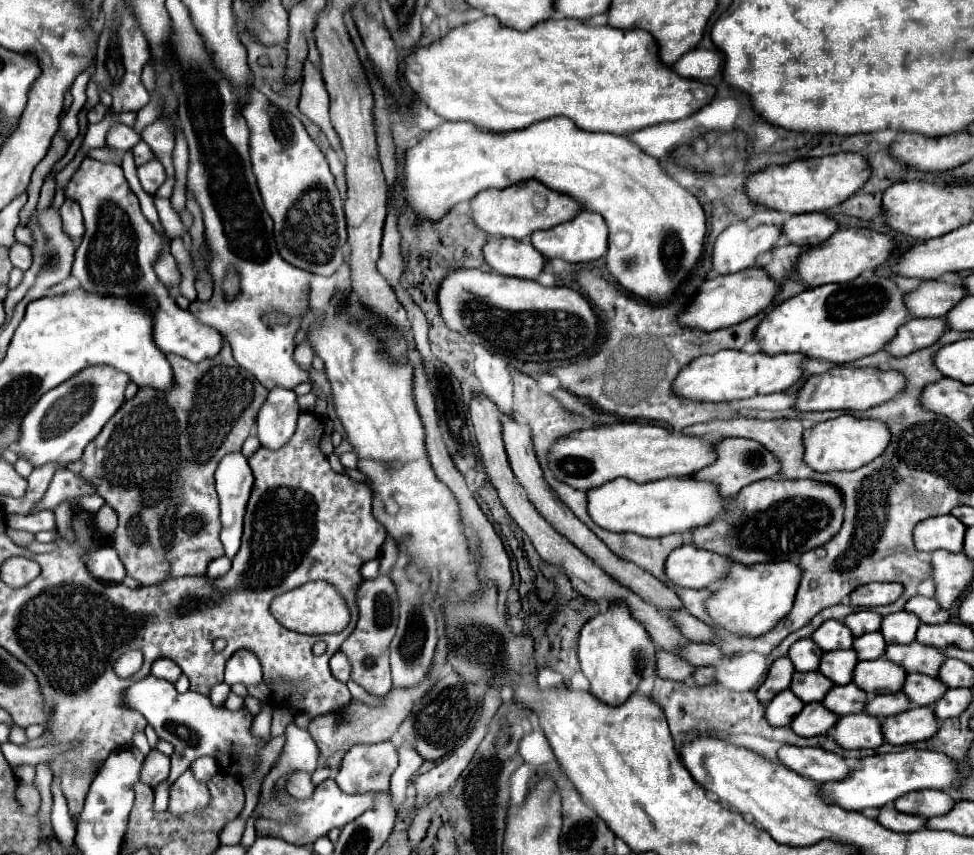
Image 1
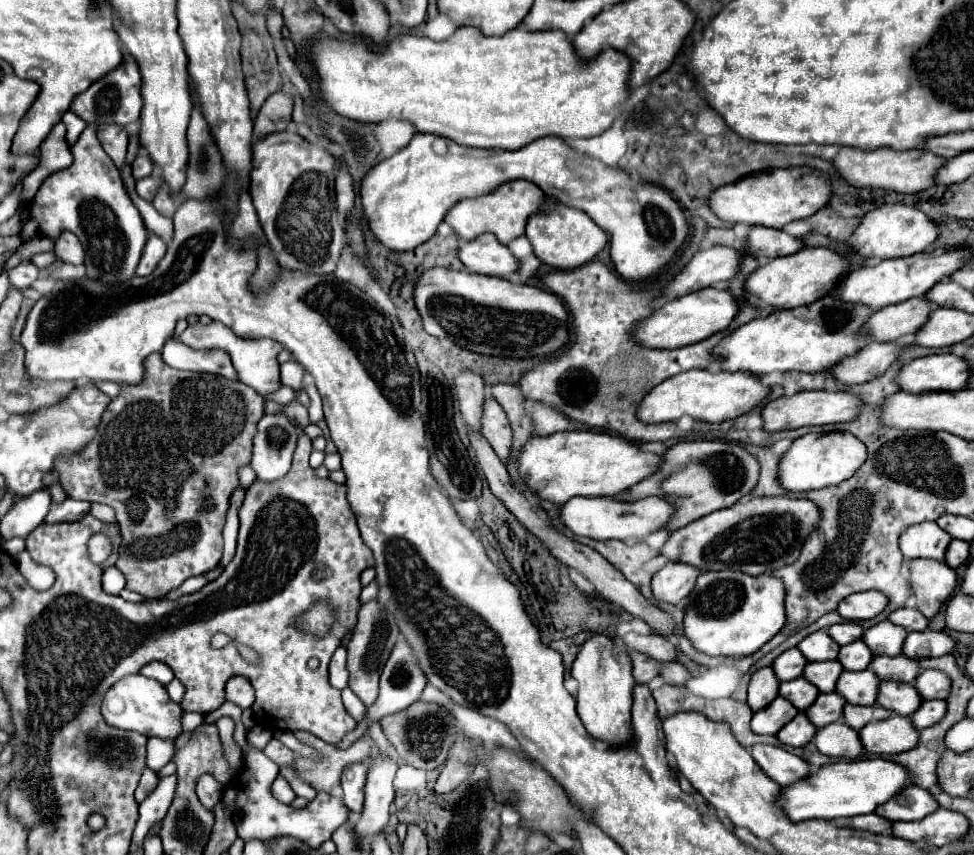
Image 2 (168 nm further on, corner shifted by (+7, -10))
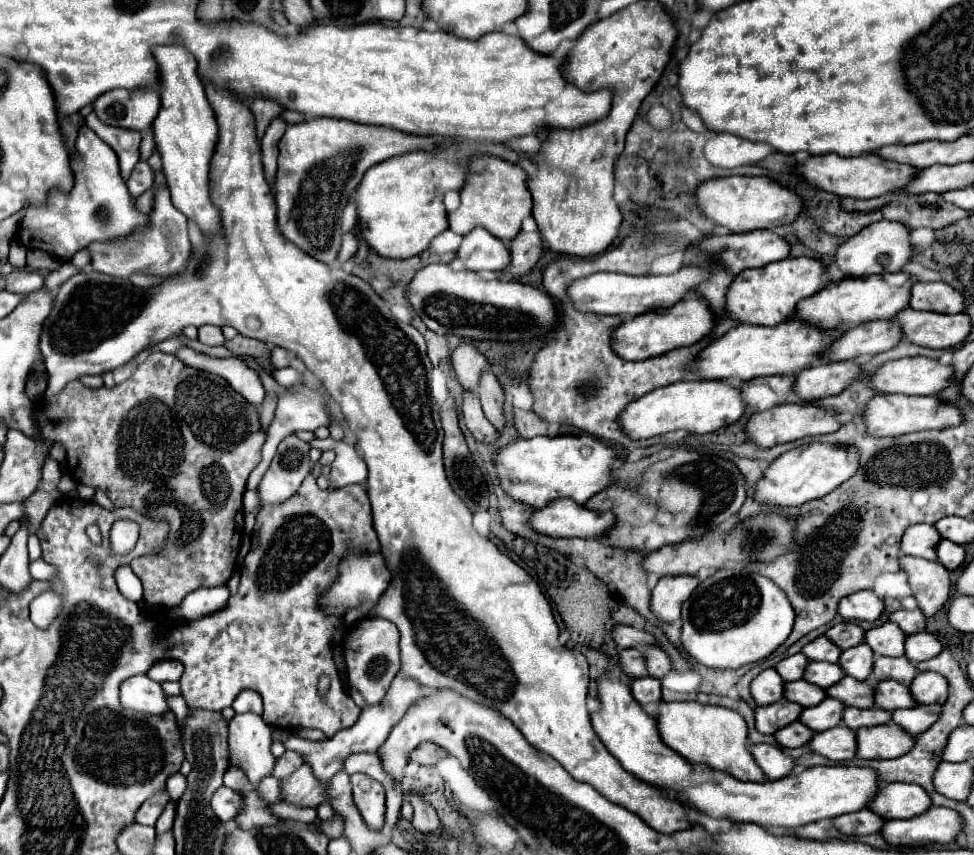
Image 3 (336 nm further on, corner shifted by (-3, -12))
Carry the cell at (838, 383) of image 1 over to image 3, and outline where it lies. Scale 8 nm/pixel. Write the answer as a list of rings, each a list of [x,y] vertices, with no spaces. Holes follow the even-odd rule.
[[[776,405],[768,411],[754,413],[746,423],[746,435],[748,441],[762,449],[770,449],[780,443],[790,443],[802,437],[814,437],[814,435],[826,435],[838,431],[838,421],[834,419],[834,413],[816,405]]]

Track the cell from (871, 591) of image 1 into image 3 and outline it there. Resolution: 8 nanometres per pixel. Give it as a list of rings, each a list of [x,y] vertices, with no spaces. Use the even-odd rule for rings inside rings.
[[[858,591],[838,603],[838,615],[846,621],[876,621],[882,611],[884,603],[874,591]]]

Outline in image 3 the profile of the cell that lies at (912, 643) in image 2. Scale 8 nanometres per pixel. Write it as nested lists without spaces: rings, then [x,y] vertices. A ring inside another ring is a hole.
[[[914,633],[910,637],[906,637],[906,657],[912,663],[920,663],[926,659],[932,659],[934,655],[938,655],[942,651],[942,643],[938,641],[936,635],[932,633]]]

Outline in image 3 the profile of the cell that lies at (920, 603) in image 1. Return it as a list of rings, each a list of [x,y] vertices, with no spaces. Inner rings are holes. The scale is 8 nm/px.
[[[906,609],[894,611],[890,615],[890,621],[896,623],[906,635],[918,633],[918,631],[922,631],[926,627],[926,617],[922,615],[920,609],[914,609],[914,611],[906,611]]]

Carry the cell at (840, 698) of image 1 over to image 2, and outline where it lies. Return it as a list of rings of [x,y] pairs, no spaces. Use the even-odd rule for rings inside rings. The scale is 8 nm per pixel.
[[[822,693],[822,695],[818,695],[816,703],[806,709],[806,715],[820,729],[820,727],[824,727],[828,723],[840,721],[844,705],[846,705],[844,697],[840,697],[838,693],[828,693],[828,695]]]

